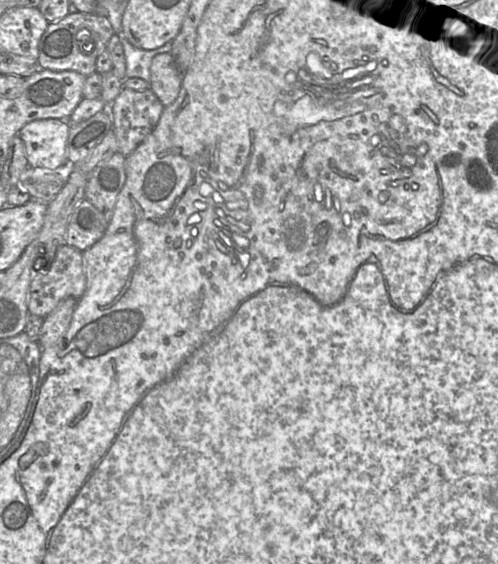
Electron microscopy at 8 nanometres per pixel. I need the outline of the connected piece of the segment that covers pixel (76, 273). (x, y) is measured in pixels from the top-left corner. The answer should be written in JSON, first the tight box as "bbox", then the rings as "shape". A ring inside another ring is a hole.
{"bbox":[28,244,86,317],"shape":[[[64,244],[58,247],[53,261],[41,270],[33,272],[28,292],[29,314],[46,317],[66,298],[81,298],[85,291],[86,277],[83,252]]]}

